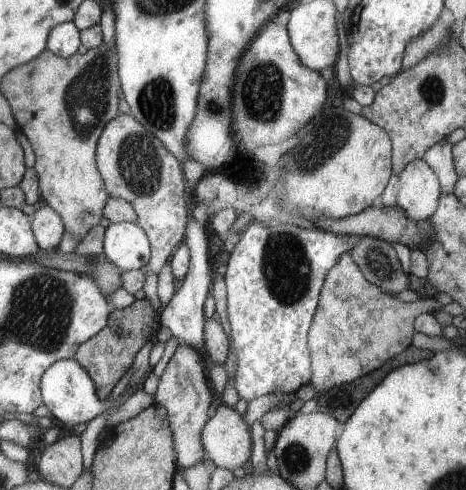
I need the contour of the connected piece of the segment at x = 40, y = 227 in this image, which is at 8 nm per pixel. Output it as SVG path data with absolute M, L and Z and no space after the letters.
M45 206L36 211L32 230L41 250L57 250L63 234L66 232L62 215L55 208Z

